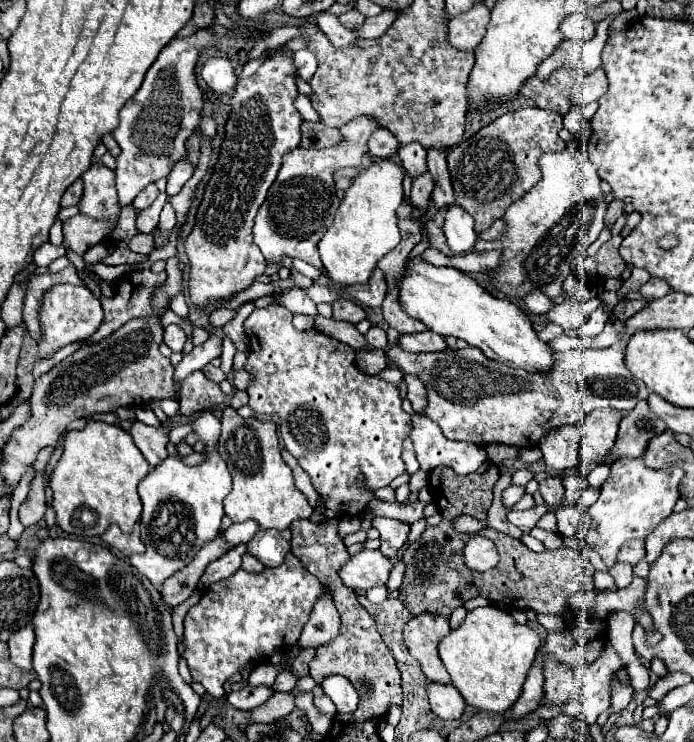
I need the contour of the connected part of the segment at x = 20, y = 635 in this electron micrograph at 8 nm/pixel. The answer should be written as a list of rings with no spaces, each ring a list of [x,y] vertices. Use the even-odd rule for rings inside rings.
[[[32,625],[14,631],[8,639],[8,645],[10,645],[10,661],[24,671],[32,671],[32,645],[34,645]]]

